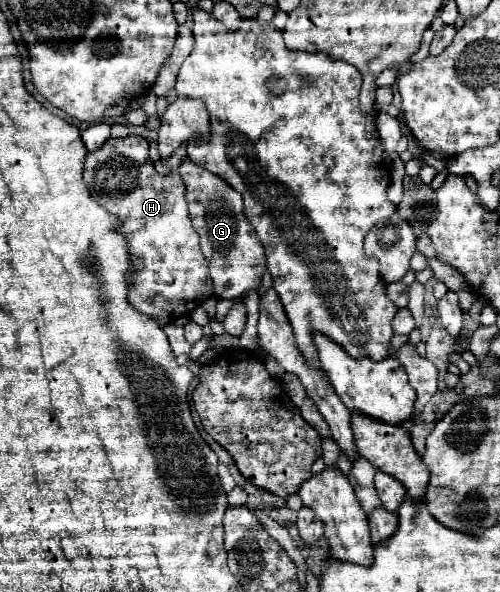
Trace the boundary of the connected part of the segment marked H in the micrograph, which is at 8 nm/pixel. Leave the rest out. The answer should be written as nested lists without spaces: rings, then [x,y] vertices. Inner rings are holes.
[[[127,135],[123,139],[109,139],[105,145],[101,145],[101,149],[87,153],[83,181],[89,187],[93,199],[123,221],[121,231],[129,239],[129,251],[133,259],[133,287],[129,291],[129,301],[139,313],[149,315],[157,321],[159,327],[163,327],[173,319],[191,313],[213,295],[213,281],[209,277],[207,259],[199,249],[199,233],[193,229],[187,211],[185,185],[177,173],[171,177],[161,177],[155,173],[153,161],[149,157],[149,141],[145,137]]]

